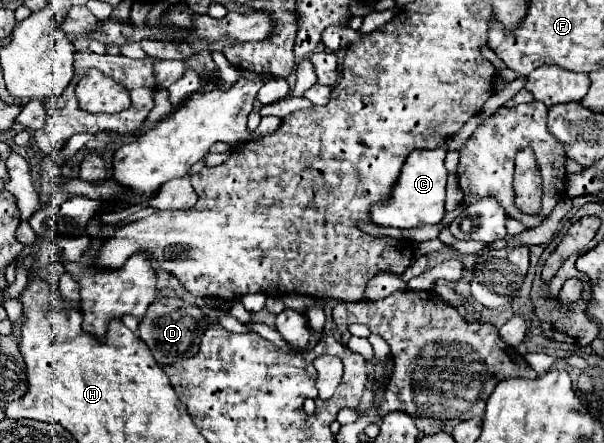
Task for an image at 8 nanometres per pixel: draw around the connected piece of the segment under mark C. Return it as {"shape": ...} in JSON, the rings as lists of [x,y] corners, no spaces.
{"shape":[[[446,146],[434,148],[434,150],[414,150],[406,164],[402,166],[400,178],[392,190],[392,196],[384,204],[372,206],[372,222],[378,226],[394,226],[394,228],[416,228],[416,226],[434,226],[442,222],[446,210],[444,210],[444,200],[446,200],[446,166],[444,166],[444,156],[446,156]]]}

